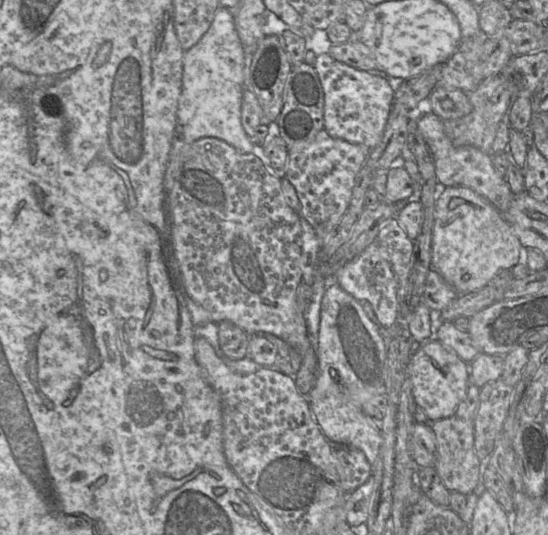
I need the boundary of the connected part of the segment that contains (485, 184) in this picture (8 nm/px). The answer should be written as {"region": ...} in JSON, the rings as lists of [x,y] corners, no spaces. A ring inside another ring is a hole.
{"region":[[[433,112],[424,113],[417,119],[417,130],[433,157],[439,183],[446,187],[467,187],[485,197],[499,212],[508,210],[514,194],[506,180],[495,171],[490,154],[473,146],[454,146],[445,133],[443,120]]]}

